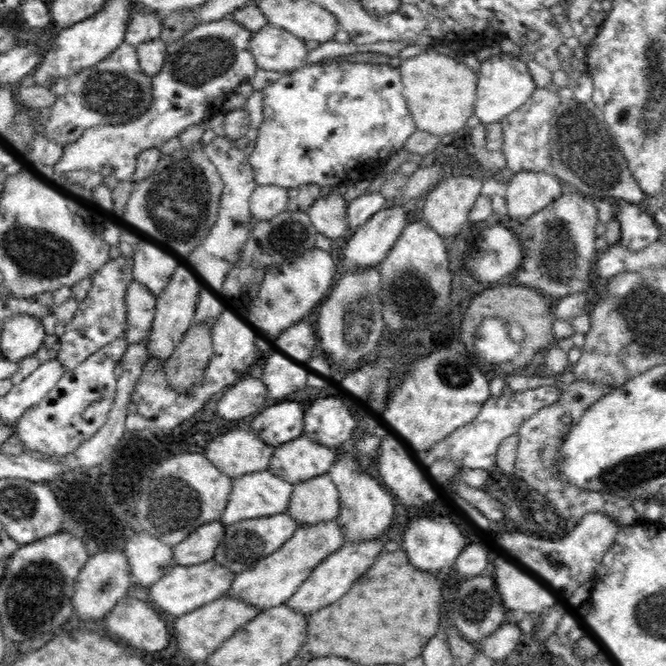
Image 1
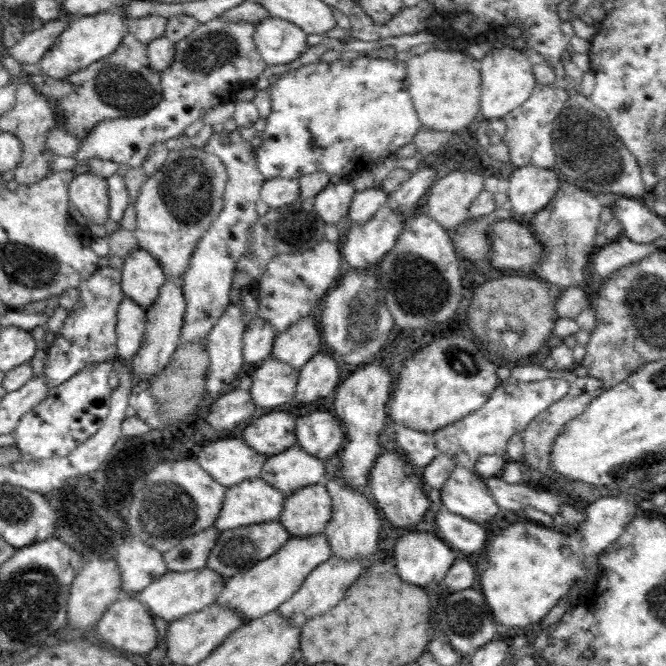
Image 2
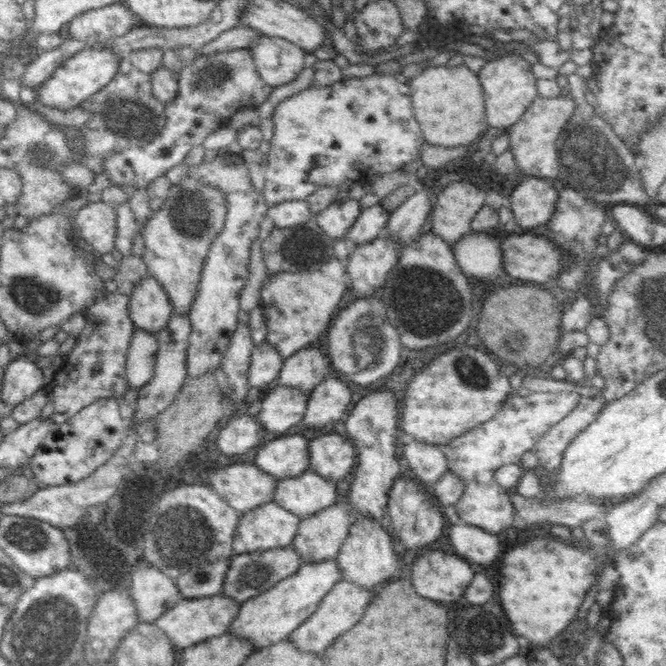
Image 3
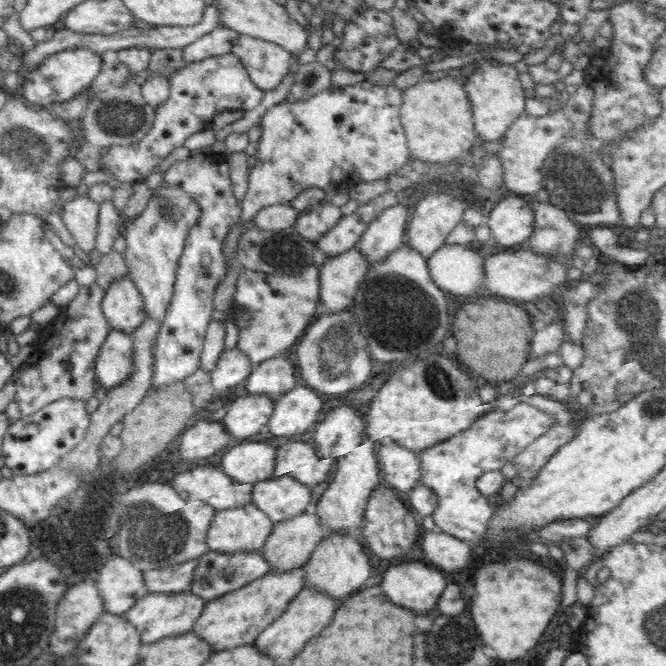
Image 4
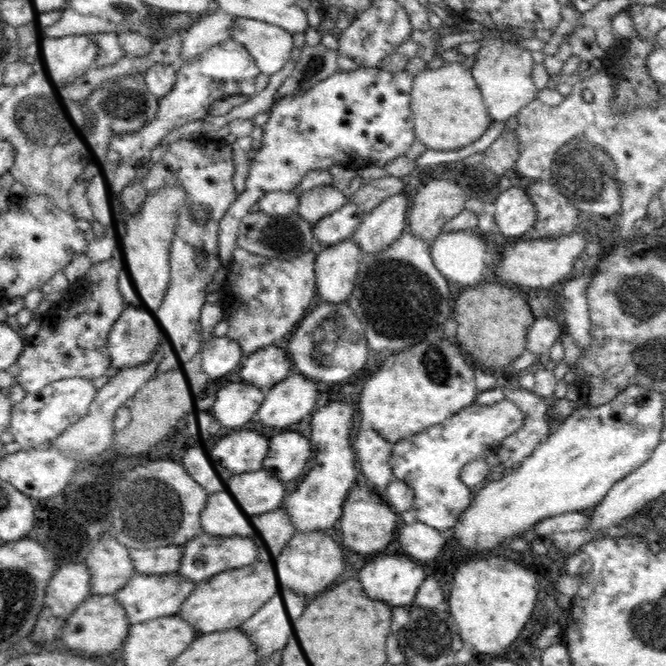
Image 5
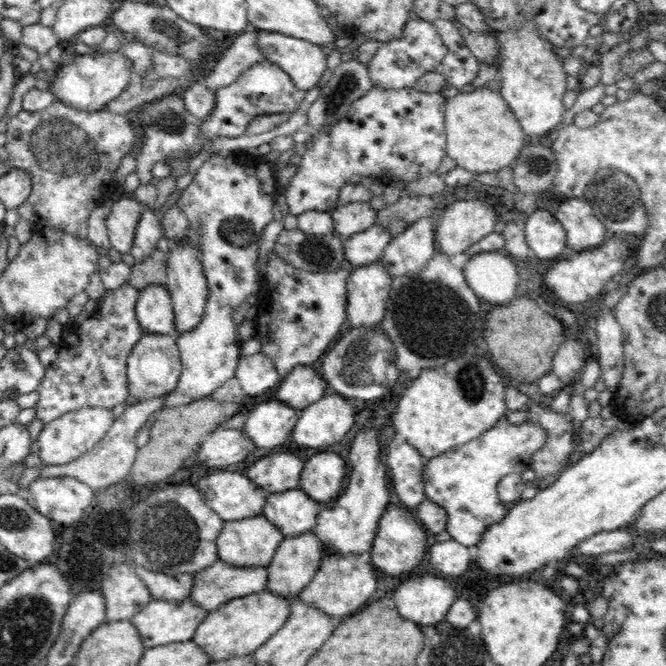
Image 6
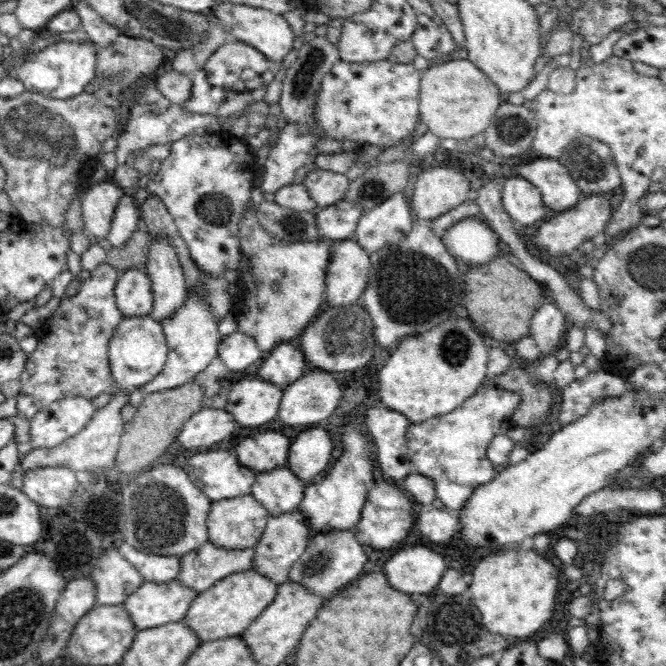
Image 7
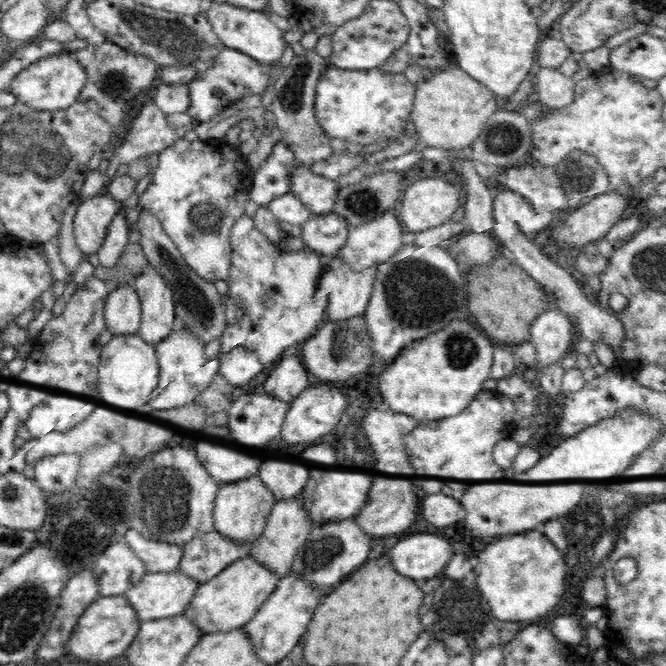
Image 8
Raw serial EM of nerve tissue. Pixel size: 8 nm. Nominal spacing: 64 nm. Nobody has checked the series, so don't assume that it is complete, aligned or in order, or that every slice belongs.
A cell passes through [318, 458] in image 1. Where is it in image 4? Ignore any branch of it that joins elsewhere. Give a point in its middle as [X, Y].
[284, 498]

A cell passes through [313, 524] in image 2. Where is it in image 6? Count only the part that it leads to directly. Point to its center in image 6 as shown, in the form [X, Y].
[297, 561]

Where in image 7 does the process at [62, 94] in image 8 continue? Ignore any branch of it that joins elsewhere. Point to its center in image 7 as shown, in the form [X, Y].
[61, 71]

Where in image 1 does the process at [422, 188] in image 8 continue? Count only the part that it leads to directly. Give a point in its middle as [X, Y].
[447, 207]

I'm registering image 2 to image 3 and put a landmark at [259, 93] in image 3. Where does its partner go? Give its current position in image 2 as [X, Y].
[258, 72]

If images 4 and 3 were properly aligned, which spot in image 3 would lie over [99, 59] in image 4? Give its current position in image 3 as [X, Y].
[110, 66]

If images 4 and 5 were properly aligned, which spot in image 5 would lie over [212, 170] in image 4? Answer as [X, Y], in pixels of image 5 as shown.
[212, 154]

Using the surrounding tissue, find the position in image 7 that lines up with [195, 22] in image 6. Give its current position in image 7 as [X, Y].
[163, 1]

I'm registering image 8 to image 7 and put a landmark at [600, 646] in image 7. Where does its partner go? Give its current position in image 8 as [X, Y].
[609, 631]

